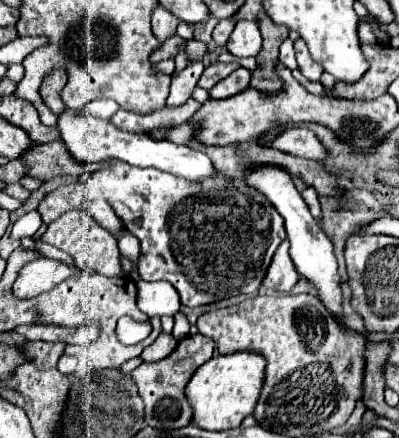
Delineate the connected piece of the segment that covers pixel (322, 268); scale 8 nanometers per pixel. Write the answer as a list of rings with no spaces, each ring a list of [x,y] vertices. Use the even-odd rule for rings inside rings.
[[[260,167],[258,171],[252,171],[250,175],[246,175],[244,179],[250,187],[264,193],[270,199],[270,203],[276,207],[276,211],[284,217],[286,233],[288,233],[288,239],[290,239],[290,257],[292,257],[298,273],[314,285],[316,293],[318,293],[318,299],[328,309],[328,313],[334,315],[334,319],[338,323],[344,323],[342,305],[340,305],[342,303],[342,291],[340,291],[342,279],[338,275],[338,263],[336,263],[332,241],[322,231],[320,221],[316,221],[310,215],[308,205],[304,203],[304,199],[300,197],[300,193],[296,191],[296,187],[292,183],[292,177],[286,175],[286,171],[278,171],[278,167]]]

